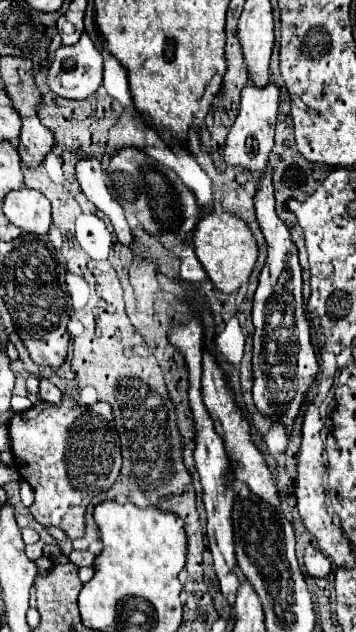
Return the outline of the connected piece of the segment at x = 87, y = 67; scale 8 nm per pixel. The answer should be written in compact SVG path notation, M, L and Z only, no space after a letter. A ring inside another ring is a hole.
M87 33L81 35L77 45L57 49L55 59L47 71L47 85L55 95L63 99L87 99L101 87L101 83L103 83L103 57L95 49Z

